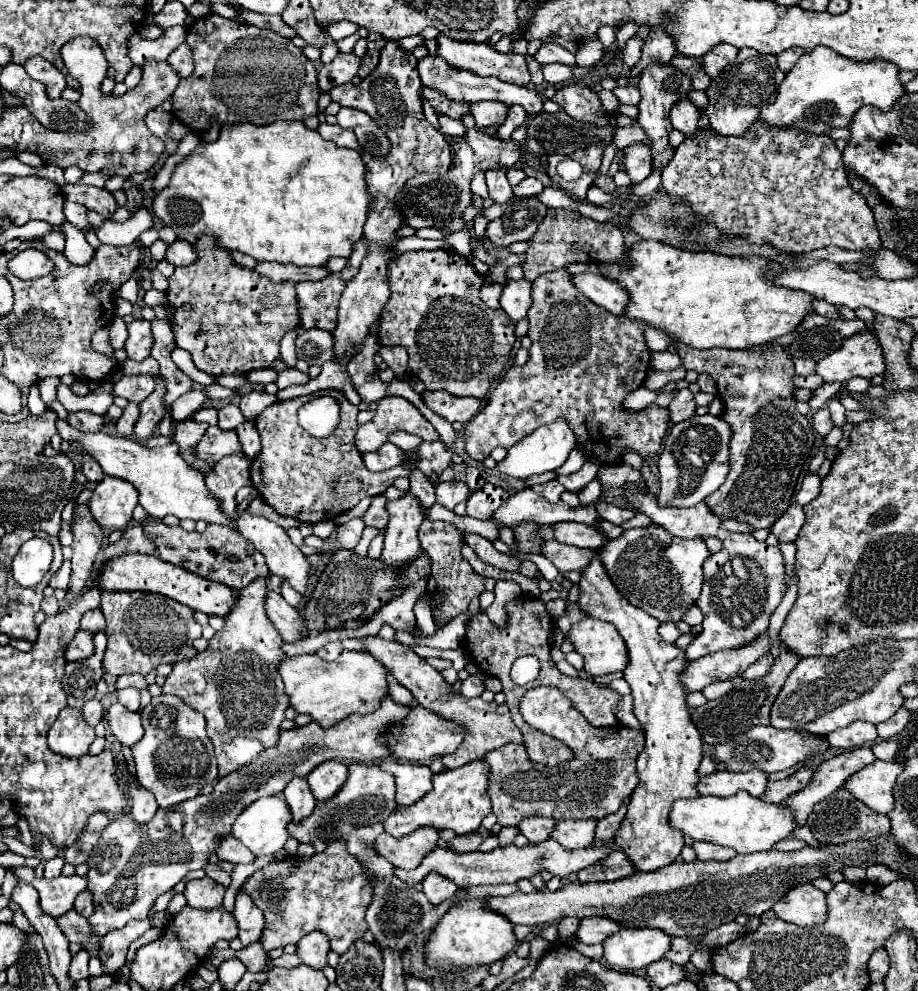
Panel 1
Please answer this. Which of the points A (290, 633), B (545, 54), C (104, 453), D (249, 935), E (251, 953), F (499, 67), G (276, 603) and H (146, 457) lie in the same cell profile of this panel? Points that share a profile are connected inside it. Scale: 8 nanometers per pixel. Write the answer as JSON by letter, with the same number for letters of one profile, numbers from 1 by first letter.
{"A":1,"B":2,"C":3,"D":4,"E":5,"F":6,"G":1,"H":3}

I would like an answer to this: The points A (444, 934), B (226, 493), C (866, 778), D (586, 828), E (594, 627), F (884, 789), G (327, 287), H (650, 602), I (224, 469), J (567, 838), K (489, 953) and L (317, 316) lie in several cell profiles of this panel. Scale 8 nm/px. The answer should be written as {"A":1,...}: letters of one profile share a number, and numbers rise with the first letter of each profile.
{"A":1,"B":2,"C":3,"D":4,"E":5,"F":3,"G":6,"H":7,"I":2,"J":4,"K":1,"L":6}

